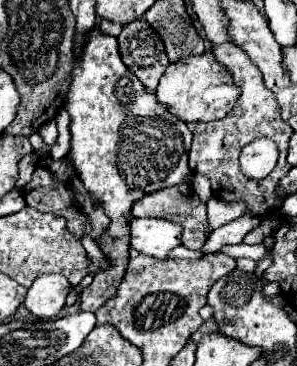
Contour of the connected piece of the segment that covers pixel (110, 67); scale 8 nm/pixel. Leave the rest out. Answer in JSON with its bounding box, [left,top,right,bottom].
[65,26,191,312]

